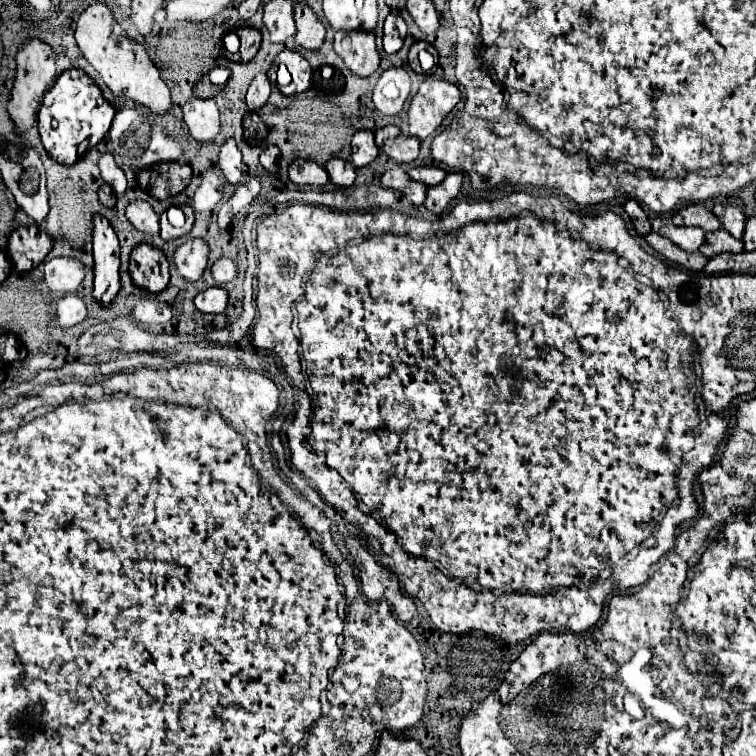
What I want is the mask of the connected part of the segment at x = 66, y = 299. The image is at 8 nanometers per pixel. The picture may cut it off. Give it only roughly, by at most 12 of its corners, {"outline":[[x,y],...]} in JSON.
{"outline":[[78,295],[58,301],[58,323],[70,329],[86,319],[86,305]]}

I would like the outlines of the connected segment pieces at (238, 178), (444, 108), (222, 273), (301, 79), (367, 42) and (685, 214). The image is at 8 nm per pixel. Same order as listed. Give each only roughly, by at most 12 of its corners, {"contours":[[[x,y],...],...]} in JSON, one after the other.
{"contours":[[[234,139],[220,149],[220,169],[230,185],[242,183],[242,155]],[[428,77],[408,109],[410,135],[430,137],[460,101],[454,83]],[[222,257],[212,265],[216,283],[228,283],[236,277],[236,267]],[[282,51],[268,71],[276,85],[278,65],[292,73],[292,83],[280,87],[284,95],[296,95],[310,87],[312,67],[294,51]],[[336,33],[334,51],[360,77],[380,67],[374,33]],[[702,205],[680,209],[684,225],[718,231],[716,215]]]}

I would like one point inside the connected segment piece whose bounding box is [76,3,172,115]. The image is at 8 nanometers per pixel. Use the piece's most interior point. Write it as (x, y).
(123, 64)

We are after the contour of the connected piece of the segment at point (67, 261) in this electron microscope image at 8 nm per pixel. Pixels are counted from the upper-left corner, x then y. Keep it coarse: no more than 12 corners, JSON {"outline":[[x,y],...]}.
{"outline":[[56,257],[44,265],[50,291],[76,293],[84,279],[82,263]]}

